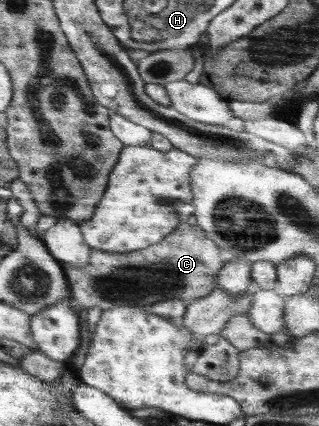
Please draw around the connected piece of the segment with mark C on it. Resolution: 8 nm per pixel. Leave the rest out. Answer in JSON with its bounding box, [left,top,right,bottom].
[62,222,226,321]

